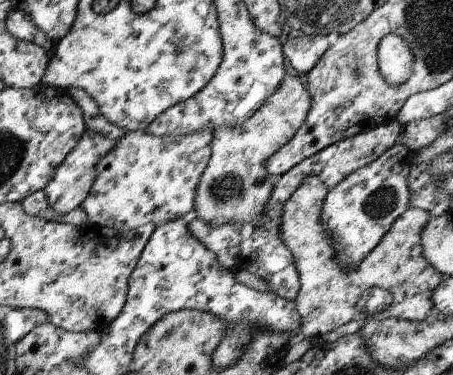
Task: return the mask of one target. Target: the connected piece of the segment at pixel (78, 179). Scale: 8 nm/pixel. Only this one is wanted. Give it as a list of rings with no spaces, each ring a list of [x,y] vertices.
[[[87,129],[85,135],[82,136],[81,143],[69,153],[53,179],[43,189],[54,211],[57,211],[62,216],[72,212],[73,209],[84,203],[99,171],[97,167],[99,159],[103,158],[112,148],[115,148],[116,144],[117,141],[106,139],[102,134],[90,132]]]

